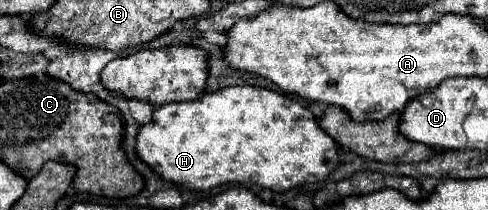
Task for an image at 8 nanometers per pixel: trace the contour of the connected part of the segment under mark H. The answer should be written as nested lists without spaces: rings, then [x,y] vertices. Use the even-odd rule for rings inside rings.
[[[226,87],[226,89],[214,91],[214,93],[202,93],[196,101],[166,103],[166,105],[156,107],[154,113],[152,113],[152,121],[142,125],[138,135],[136,135],[136,155],[138,155],[140,161],[150,165],[152,171],[158,173],[164,181],[172,181],[176,185],[182,185],[186,189],[196,189],[196,191],[204,191],[204,189],[212,189],[212,187],[228,185],[228,183],[232,183],[232,185],[254,183],[254,185],[262,185],[262,187],[268,187],[268,189],[280,193],[280,191],[288,191],[288,189],[292,189],[296,185],[322,181],[340,165],[340,147],[336,145],[336,141],[332,141],[332,137],[322,133],[322,129],[318,125],[318,119],[310,113],[308,107],[300,105],[298,101],[294,101],[294,99],[282,95],[282,93],[276,93],[276,91],[270,91],[270,89],[262,89],[262,87]]]

